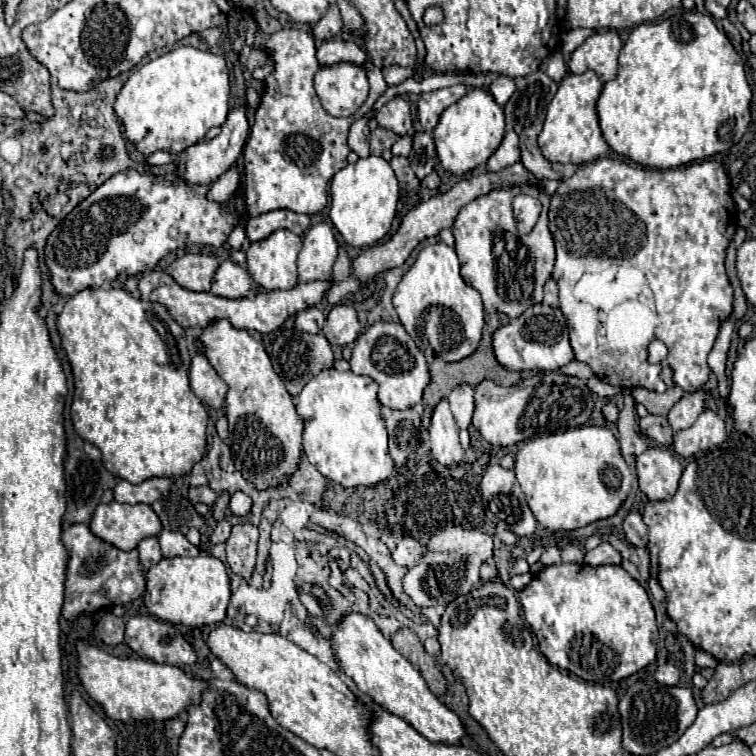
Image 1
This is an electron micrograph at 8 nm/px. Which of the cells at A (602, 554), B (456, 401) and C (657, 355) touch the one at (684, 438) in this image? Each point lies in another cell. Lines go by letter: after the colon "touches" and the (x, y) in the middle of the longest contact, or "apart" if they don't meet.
A: apart
B: apart
C: apart

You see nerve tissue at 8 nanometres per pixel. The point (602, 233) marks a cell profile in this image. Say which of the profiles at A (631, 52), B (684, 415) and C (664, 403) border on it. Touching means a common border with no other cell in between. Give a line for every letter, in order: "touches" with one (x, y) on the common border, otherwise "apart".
A: touches (662, 168)
B: touches (693, 391)
C: touches (649, 389)

